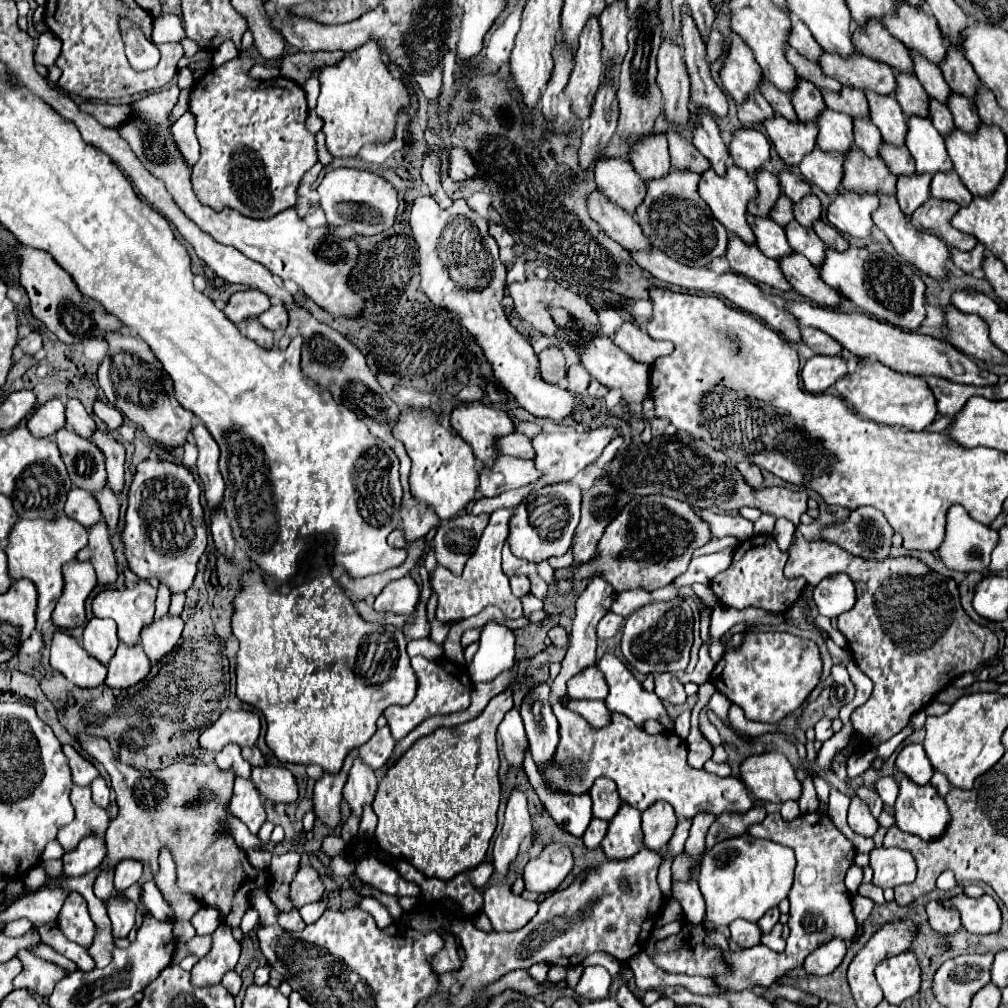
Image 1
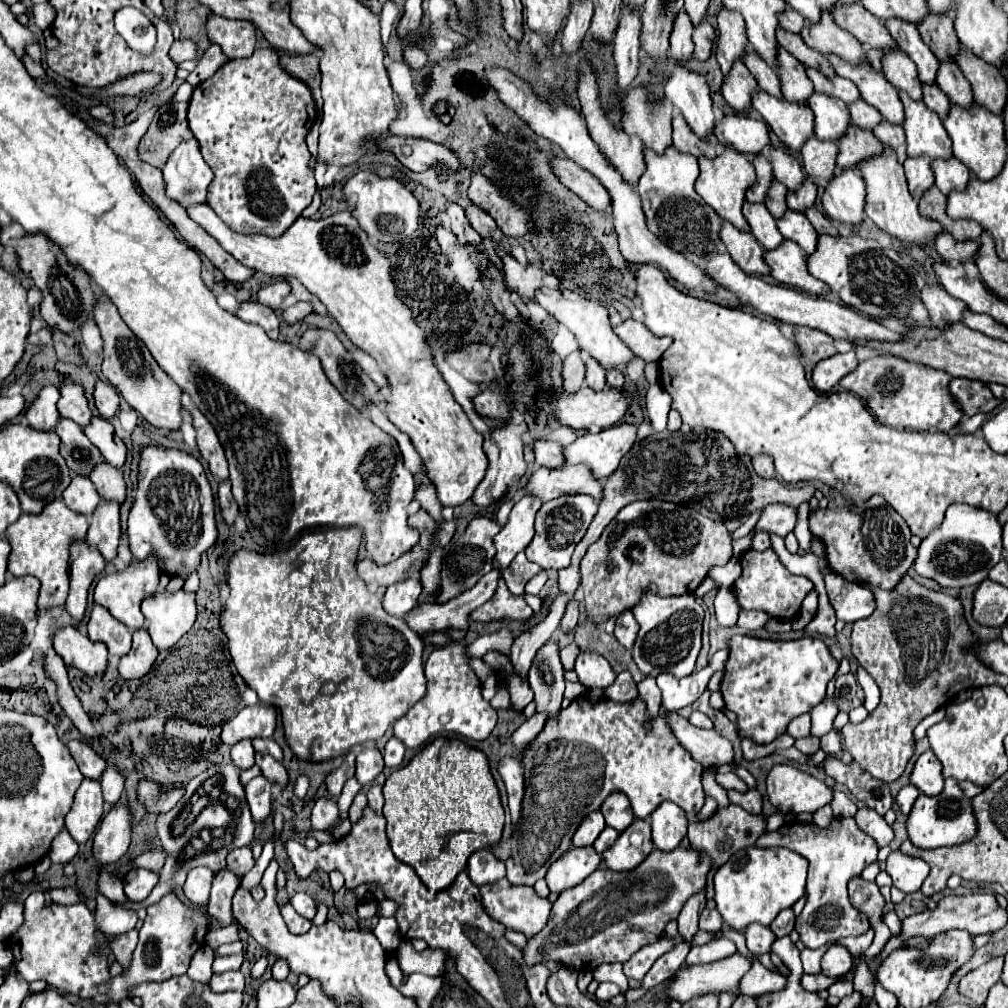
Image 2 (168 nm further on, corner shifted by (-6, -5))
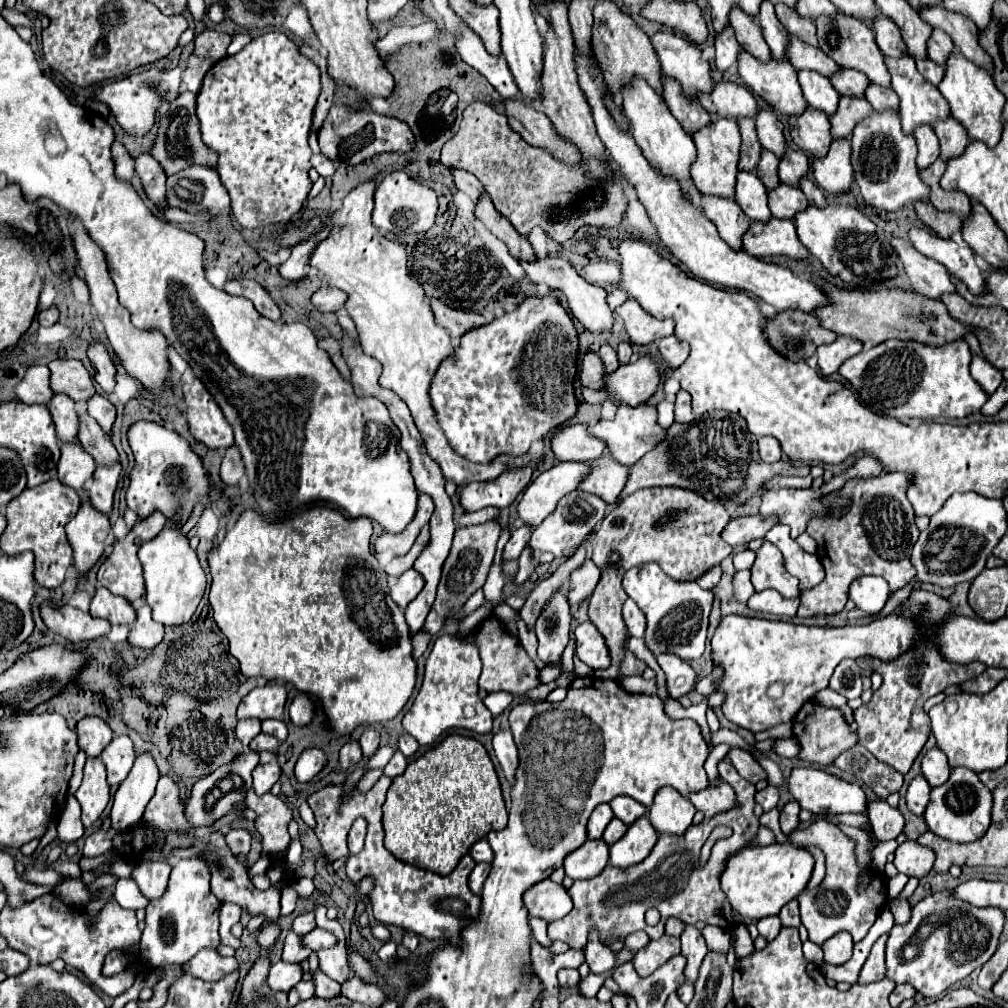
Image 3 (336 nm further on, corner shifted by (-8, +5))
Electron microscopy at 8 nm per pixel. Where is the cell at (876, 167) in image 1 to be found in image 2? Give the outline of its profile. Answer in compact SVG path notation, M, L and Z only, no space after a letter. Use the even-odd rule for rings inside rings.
M850 125L846 135L838 141L838 149L840 153L838 153L836 165L840 171L846 171L846 167L858 169L858 163L870 157L876 157L884 151L882 143L870 131L862 131L854 125Z

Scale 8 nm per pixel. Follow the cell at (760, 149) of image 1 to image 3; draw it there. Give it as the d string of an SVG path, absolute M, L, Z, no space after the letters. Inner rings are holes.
M720 81L714 85L712 93L700 93L700 105L716 117L756 117L758 107L752 93L736 83Z

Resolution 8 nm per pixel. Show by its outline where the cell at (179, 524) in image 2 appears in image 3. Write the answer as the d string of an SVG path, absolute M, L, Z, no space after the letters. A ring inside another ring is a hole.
M136 421L128 429L128 443L134 453L134 469L130 471L126 503L128 509L136 511L140 519L148 517L154 509L160 509L166 517L172 517L180 507L186 523L198 501L210 503L210 479L206 469L200 457L190 449L188 441L176 431L170 431L154 421Z

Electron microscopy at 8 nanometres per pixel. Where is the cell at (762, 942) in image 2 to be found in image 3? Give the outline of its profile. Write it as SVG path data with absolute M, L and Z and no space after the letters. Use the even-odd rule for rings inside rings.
M778 915L764 917L764 919L758 921L758 931L766 941L772 941L780 933L780 929L782 929L782 921L780 921Z

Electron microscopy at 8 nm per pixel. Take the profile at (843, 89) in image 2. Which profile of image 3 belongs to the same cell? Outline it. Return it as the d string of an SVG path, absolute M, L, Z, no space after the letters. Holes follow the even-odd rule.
M788 37L786 57L794 65L794 69L812 69L824 77L830 77L840 69L822 49L804 45L804 41L800 41L798 37Z

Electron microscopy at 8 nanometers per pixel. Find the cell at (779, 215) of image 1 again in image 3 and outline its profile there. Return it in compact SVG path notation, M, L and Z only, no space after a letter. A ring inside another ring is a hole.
M766 149L760 155L758 167L756 167L756 175L766 185L766 189L772 189L772 187L778 185L778 161L780 159L774 153L768 153Z

